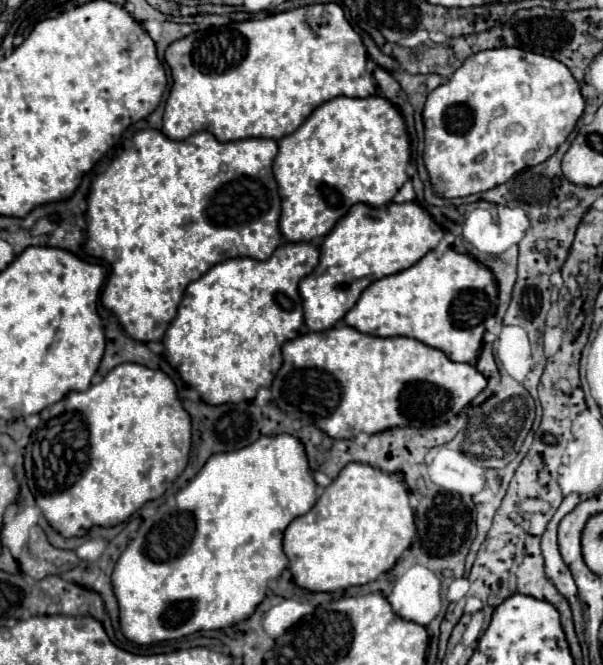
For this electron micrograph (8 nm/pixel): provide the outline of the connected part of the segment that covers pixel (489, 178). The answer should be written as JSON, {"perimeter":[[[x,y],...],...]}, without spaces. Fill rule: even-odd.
{"perimeter":[[[518,47],[474,53],[454,71],[448,83],[428,95],[424,105],[424,163],[434,193],[438,197],[466,197],[488,191],[508,181],[514,173],[546,161],[574,131],[582,113],[580,85],[564,63]]]}

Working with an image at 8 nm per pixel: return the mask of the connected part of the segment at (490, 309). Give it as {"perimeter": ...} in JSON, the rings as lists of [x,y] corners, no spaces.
{"perimeter":[[[448,249],[442,255],[430,251],[416,265],[400,273],[376,279],[372,285],[368,285],[368,289],[364,289],[364,293],[360,295],[360,301],[356,301],[356,305],[346,313],[344,323],[368,335],[412,337],[428,347],[440,349],[450,361],[474,363],[486,331],[484,321],[496,313],[496,301],[498,301],[498,289],[488,267],[480,265],[470,255],[456,253],[454,249]]]}

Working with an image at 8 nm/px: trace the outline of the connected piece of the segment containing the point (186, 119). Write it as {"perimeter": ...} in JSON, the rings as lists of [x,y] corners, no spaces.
{"perimeter":[[[336,3],[196,31],[174,41],[164,59],[172,71],[172,89],[162,133],[178,141],[198,131],[210,131],[218,141],[248,137],[278,141],[294,133],[318,105],[338,95],[376,93],[374,77],[366,71],[362,39]]]}

